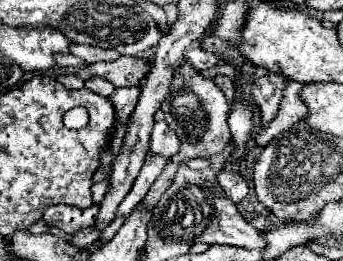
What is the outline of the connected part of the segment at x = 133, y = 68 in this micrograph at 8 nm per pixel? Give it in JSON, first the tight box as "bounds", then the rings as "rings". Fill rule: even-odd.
{"bounds":[78,57,150,87],"rings":[[[120,57],[116,61],[104,61],[84,67],[78,77],[88,79],[90,75],[98,75],[102,79],[108,79],[116,87],[136,87],[144,81],[144,77],[150,71],[150,61],[140,57]]]}

